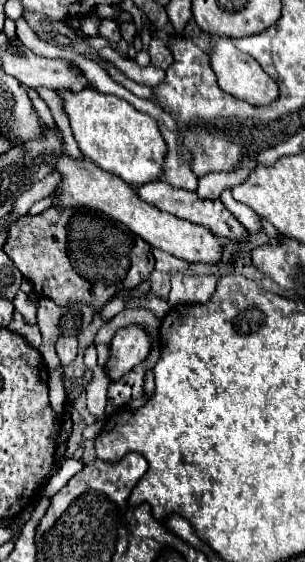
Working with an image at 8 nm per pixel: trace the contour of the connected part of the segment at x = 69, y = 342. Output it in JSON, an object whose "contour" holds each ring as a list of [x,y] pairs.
{"contour":[[[69,336],[59,338],[55,348],[57,348],[57,356],[59,356],[61,364],[71,364],[77,356],[77,338],[73,338],[73,336],[71,338]]]}

